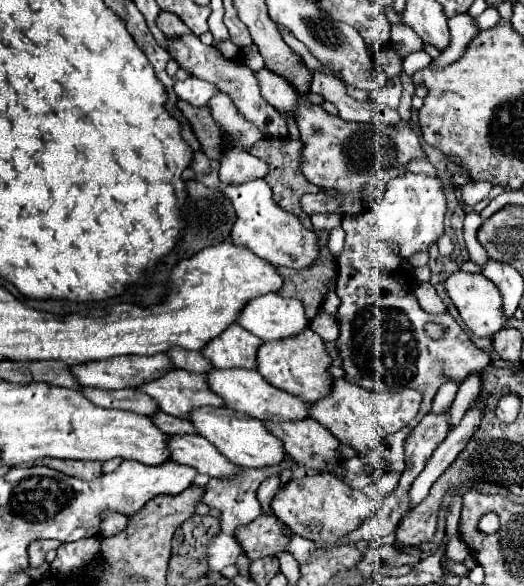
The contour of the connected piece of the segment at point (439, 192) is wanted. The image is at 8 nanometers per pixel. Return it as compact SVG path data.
M400 175L388 181L384 199L376 205L376 237L390 239L400 249L398 253L408 259L416 251L426 251L432 241L444 233L446 195L440 177L430 175Z

